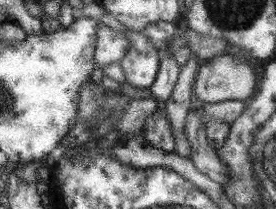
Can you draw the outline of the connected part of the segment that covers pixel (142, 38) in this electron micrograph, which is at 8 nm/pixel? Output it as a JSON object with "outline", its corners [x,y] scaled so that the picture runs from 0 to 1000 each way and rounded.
{"outline":[[[464,148],[464,249],[431,297],[442,311],[457,392],[493,421],[543,421],[576,354],[576,316],[565,230],[543,211],[543,191],[522,158]]]}

